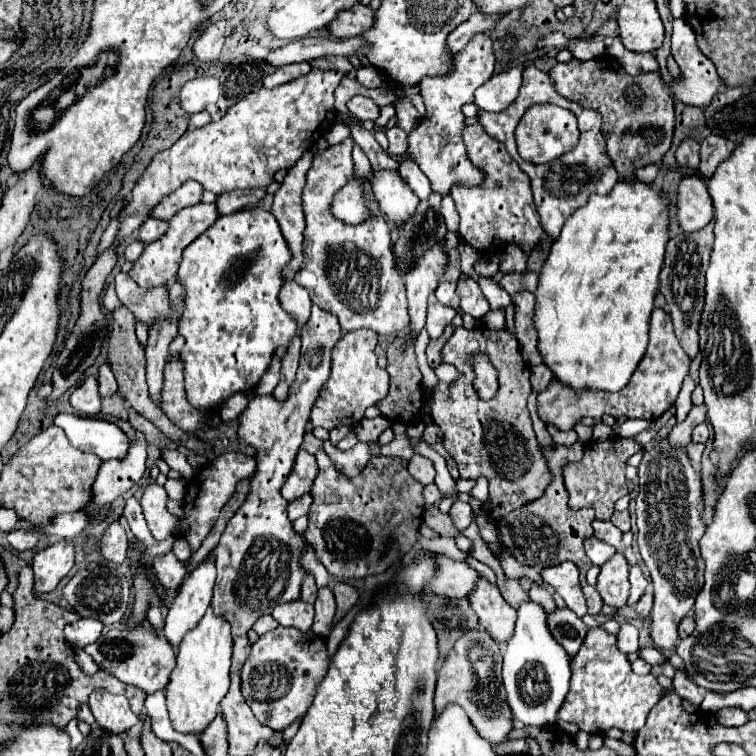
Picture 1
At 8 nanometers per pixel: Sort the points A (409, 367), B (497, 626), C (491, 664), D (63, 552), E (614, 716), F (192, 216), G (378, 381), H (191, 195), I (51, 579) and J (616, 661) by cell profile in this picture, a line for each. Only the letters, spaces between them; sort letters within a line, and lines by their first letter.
A
B
C
D I
E J
F
G
H

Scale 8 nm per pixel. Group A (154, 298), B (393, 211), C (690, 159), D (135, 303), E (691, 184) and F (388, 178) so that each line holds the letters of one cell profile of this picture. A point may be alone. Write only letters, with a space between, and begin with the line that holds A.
A D
B F
C
E

